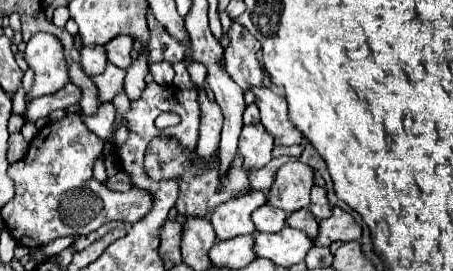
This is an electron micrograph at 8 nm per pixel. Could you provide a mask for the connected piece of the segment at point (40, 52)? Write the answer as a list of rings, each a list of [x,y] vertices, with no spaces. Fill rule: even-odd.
[[[38,32],[36,36],[32,36],[26,44],[24,58],[28,68],[34,70],[34,84],[26,94],[26,102],[30,102],[30,98],[54,94],[64,84],[68,84],[64,48],[52,34]]]

